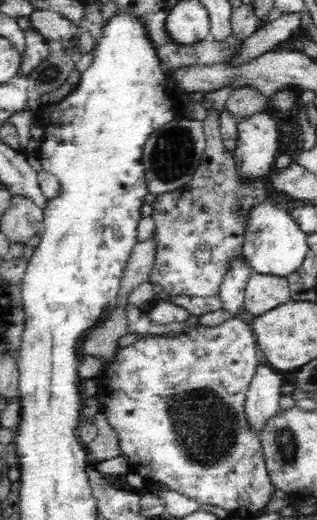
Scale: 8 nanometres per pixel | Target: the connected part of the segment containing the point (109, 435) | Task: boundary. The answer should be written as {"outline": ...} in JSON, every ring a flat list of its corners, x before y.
{"outline":[[98,412,92,423,97,426,97,436,91,442,85,444,88,454,95,458,96,463,121,456,119,437,117,437,117,433,111,428,111,425,107,423,105,415]]}

